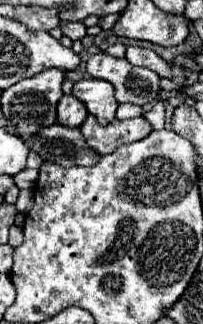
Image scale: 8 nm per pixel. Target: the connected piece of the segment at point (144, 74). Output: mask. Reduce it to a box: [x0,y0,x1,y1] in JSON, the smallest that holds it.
[86,52,160,106]

